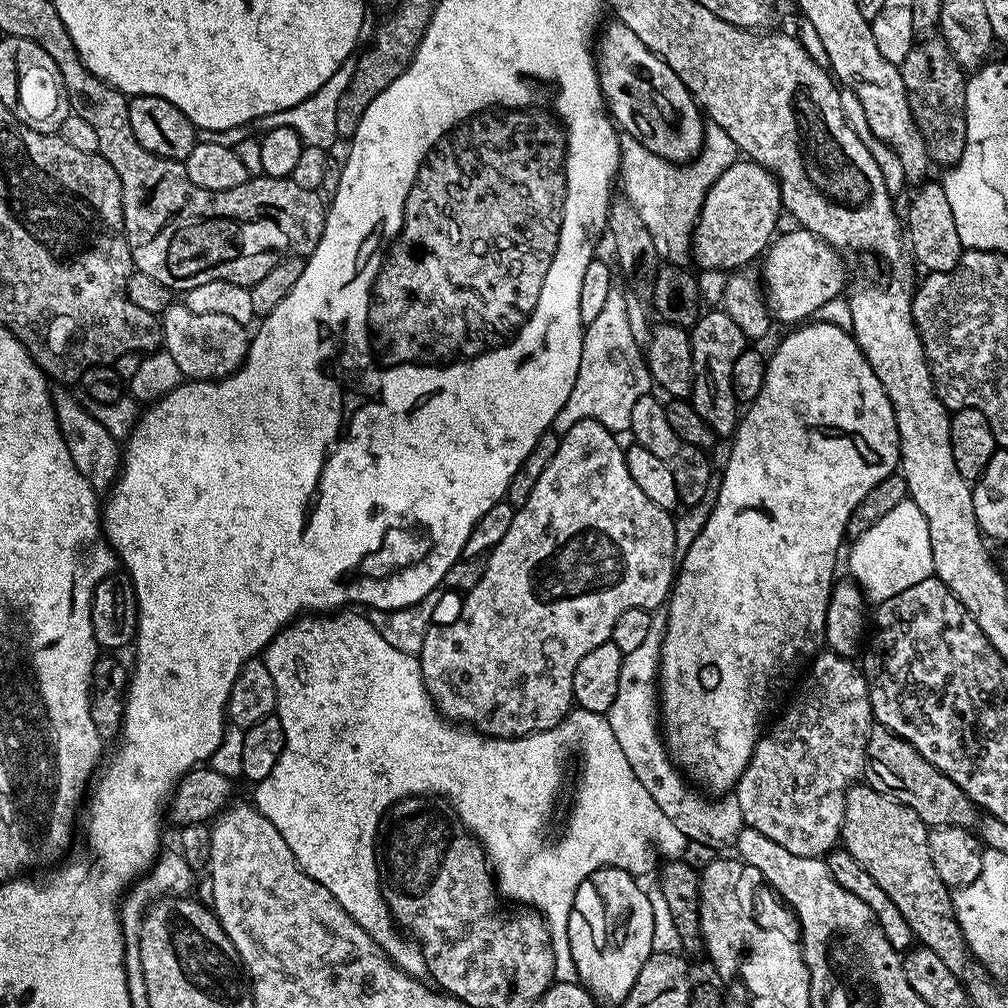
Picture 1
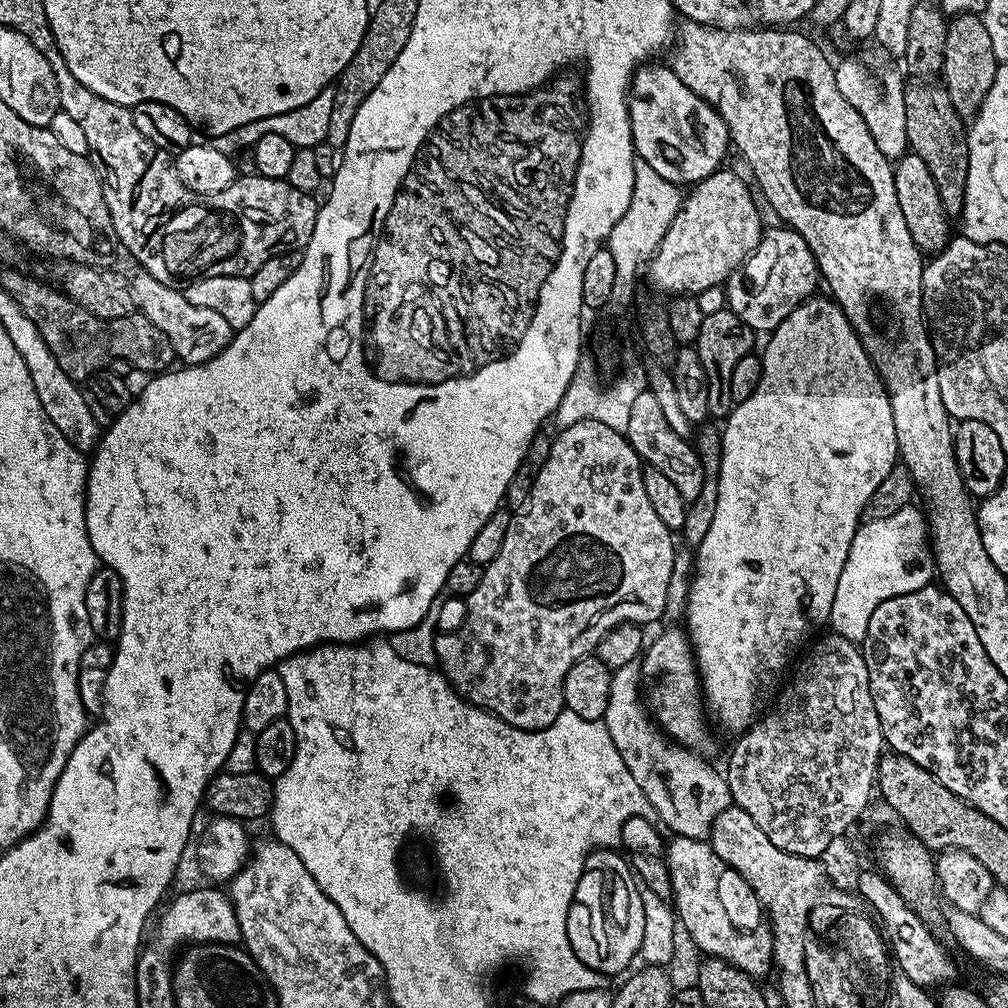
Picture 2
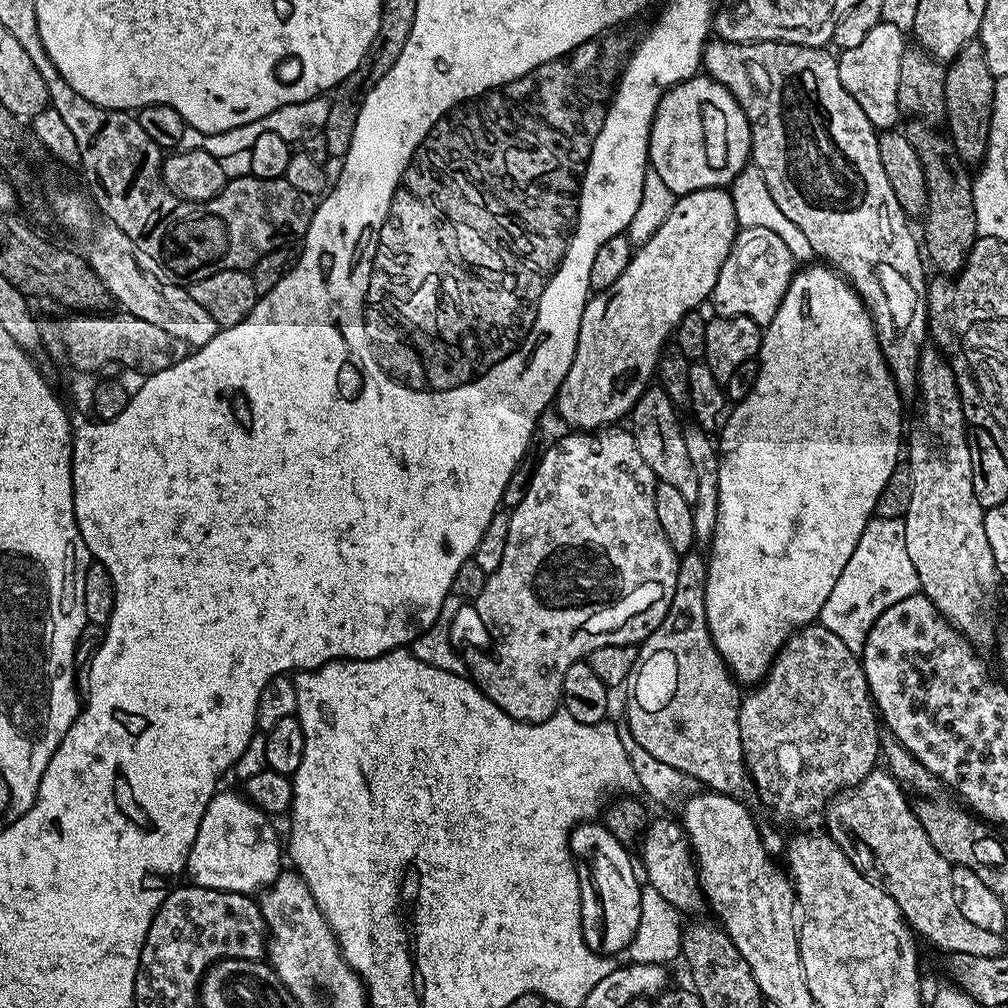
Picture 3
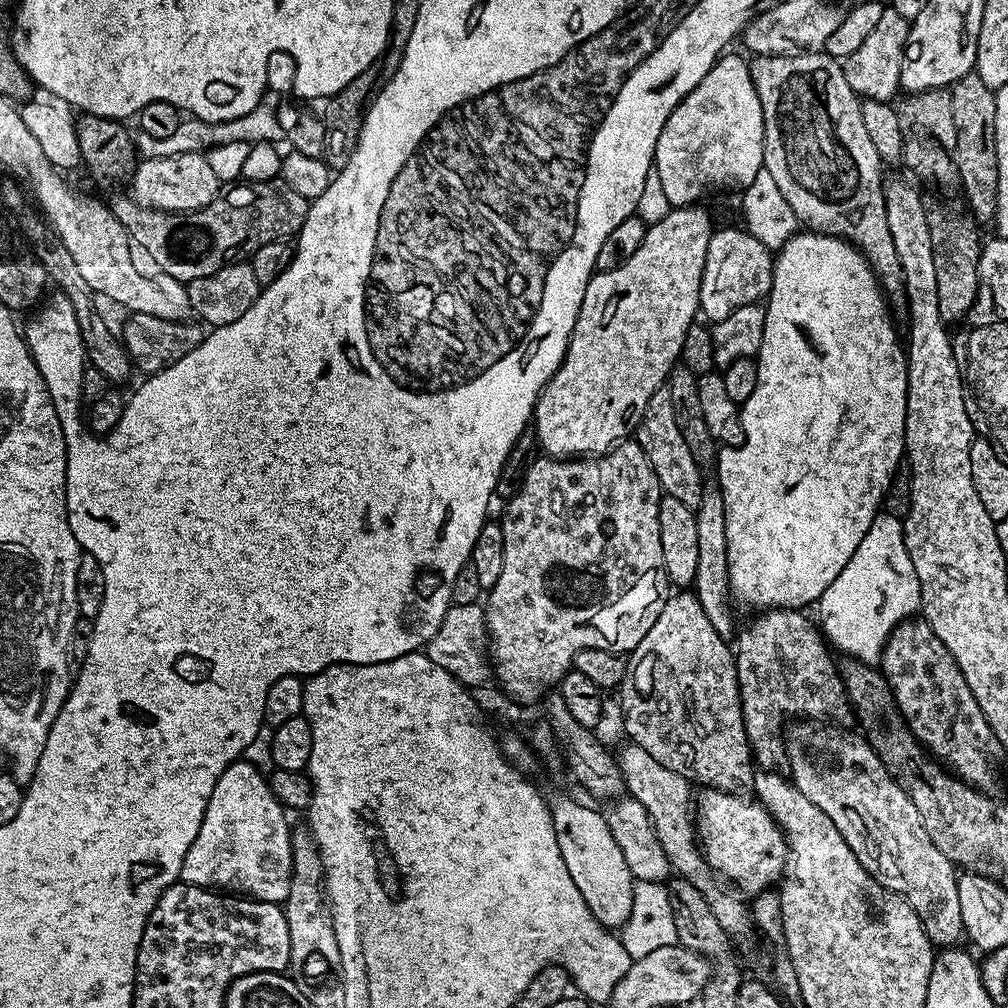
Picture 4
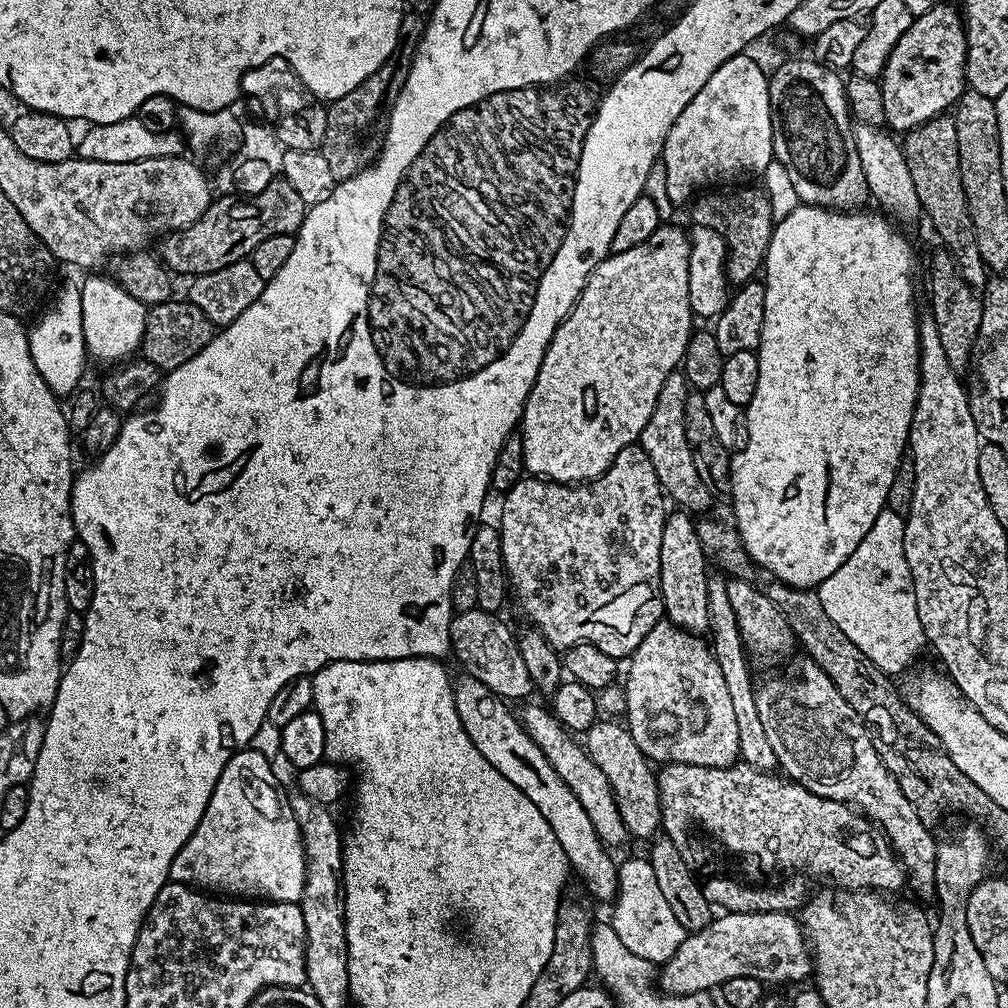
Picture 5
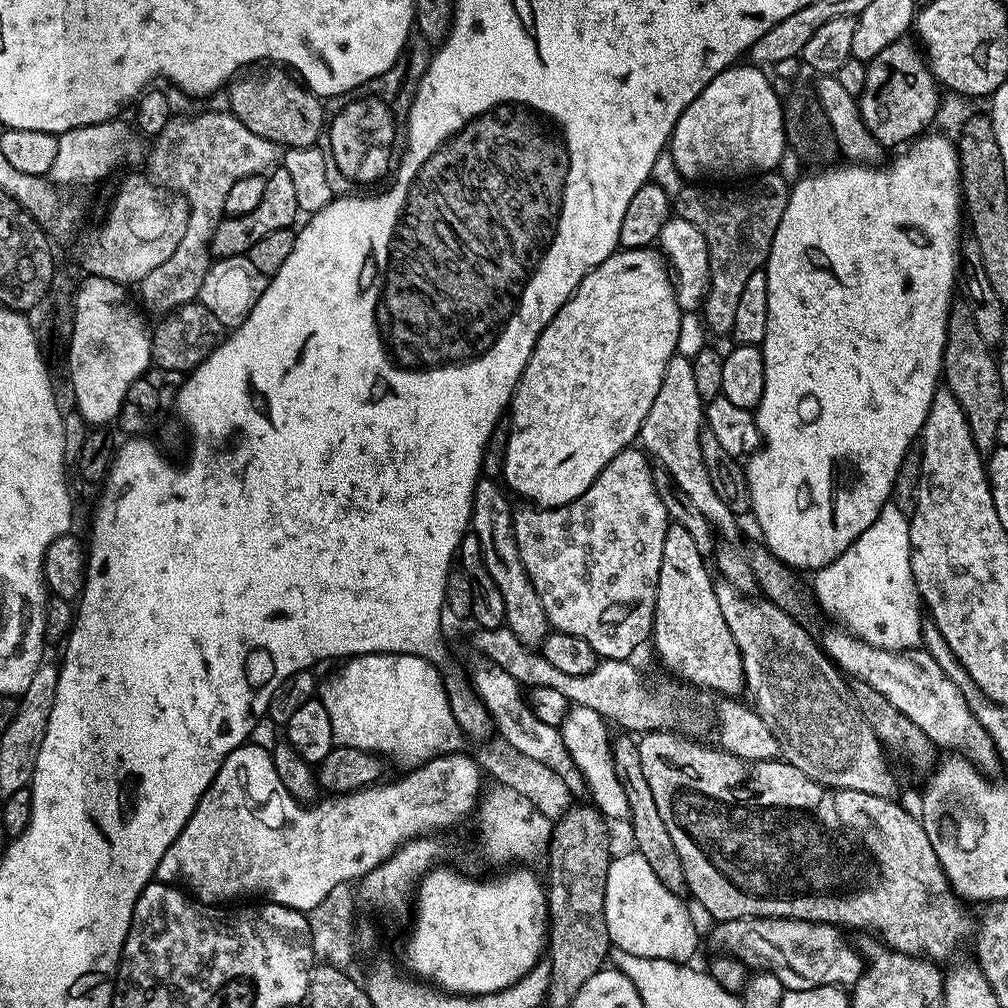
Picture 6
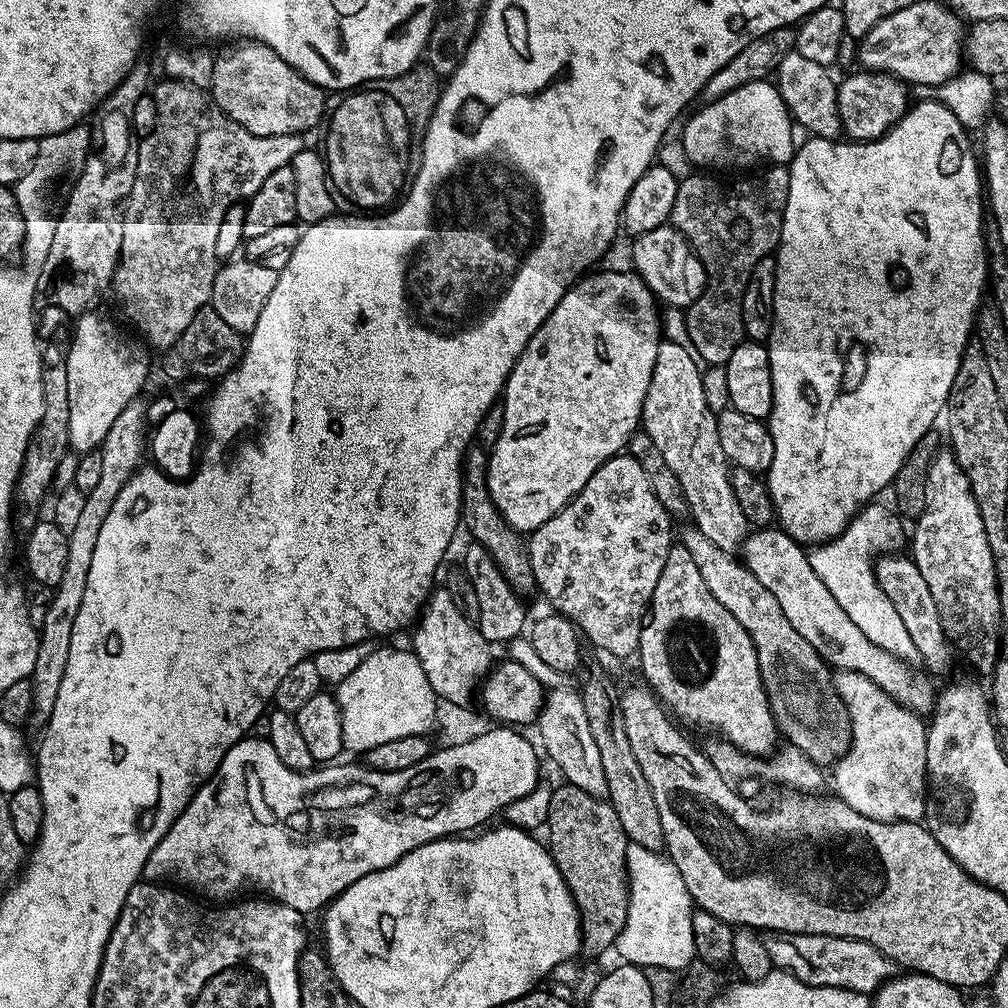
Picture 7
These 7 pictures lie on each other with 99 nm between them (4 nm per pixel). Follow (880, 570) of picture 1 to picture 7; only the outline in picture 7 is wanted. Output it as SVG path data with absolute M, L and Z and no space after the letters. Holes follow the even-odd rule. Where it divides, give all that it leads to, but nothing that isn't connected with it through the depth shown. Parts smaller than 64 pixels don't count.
M869 502L857 512L856 517L846 526L841 536L835 536L833 540L825 540L823 544L817 544L808 552L810 566L814 566L814 574L826 582L826 590L838 598L838 606L854 618L854 626L870 638L882 650L892 652L900 659L909 662L917 659L916 644L906 631L906 625L902 618L898 618L898 610L886 598L884 591L878 586L874 571L874 558L881 554L892 554L897 551L900 543L905 543L905 521L891 507L888 508L881 502Z

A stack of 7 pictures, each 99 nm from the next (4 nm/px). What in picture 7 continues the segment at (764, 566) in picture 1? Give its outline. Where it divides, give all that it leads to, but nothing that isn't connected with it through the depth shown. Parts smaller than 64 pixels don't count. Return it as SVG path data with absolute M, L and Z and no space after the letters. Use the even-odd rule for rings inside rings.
M921 99L921 104L913 103L908 111L904 113L897 124L890 129L879 140L866 140L863 142L843 142L839 139L827 140L821 136L812 136L804 145L795 149L791 164L787 165L789 172L789 197L786 198L784 221L782 222L781 238L779 247L776 248L774 255L776 258L776 289L774 290L774 318L772 319L772 333L768 335L766 347L770 358L770 374L772 375L772 385L774 386L774 402L772 403L772 413L767 418L768 432L772 435L774 442L774 458L770 462L766 473L766 483L768 486L768 496L772 499L772 511L779 527L788 535L792 536L802 546L815 546L823 544L825 540L833 540L835 536L841 536L846 530L846 526L856 517L857 512L865 504L875 501L880 491L887 489L891 485L892 479L902 470L902 462L914 450L918 438L922 438L926 433L933 431L936 419L941 419L945 411L950 386L954 386L954 374L958 374L958 362L964 357L966 346L973 339L976 314L982 307L980 299L986 296L986 289L990 284L990 273L988 261L990 253L986 247L986 231L984 232L984 216L986 220L986 200L982 195L982 168L978 163L978 156L972 153L972 144L964 140L966 129L958 118L954 116L950 109L933 99Z

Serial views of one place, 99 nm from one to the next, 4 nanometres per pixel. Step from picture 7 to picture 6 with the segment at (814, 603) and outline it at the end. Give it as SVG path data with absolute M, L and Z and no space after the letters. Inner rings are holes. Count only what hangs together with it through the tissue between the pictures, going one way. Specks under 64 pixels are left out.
M835 627L825 634L822 647L824 655L841 673L847 674L852 680L866 682L878 690L878 694L882 694L890 706L906 714L906 718L910 718L910 722L914 722L914 726L918 726L918 730L922 730L922 734L926 734L926 738L930 738L937 749L955 750L972 761L979 771L996 774L1002 767L1002 761L990 734L980 725L958 686L946 678L938 662L934 662L927 650L909 648L907 652L891 652L870 646L843 627Z

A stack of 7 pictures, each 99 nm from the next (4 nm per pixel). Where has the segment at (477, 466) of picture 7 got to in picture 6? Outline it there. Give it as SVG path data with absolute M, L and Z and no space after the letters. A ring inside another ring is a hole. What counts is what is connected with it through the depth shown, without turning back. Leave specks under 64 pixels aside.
M492 478L476 481L470 532L478 538L480 552L484 555L484 565L490 578L494 578L494 586L502 590L502 603L506 606L504 624L512 631L514 638L518 638L528 649L536 650L543 645L550 625L546 610L542 610L542 598L538 598L538 590L534 590L534 582L530 582L530 574L526 574L526 566L522 566L522 554L518 554L518 542L514 538L512 525L514 507L504 497L505 489L496 483Z

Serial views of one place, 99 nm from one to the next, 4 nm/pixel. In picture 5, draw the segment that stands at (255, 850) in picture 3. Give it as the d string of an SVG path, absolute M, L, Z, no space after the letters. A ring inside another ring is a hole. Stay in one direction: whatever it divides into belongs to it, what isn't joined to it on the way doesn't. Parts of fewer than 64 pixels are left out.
M241 750L232 755L214 786L214 794L210 794L202 822L198 822L194 834L190 834L182 850L178 850L172 860L168 871L169 881L211 890L228 898L256 897L281 904L299 901L304 892L304 847L285 793L280 793L276 785L272 766L271 759L251 750Z

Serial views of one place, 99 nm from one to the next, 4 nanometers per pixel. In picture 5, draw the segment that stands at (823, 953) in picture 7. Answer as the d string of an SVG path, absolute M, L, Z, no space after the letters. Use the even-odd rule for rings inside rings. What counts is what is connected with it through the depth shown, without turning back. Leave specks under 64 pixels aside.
M724 912L700 932L685 935L679 950L659 969L658 984L665 993L685 996L719 989L730 978L754 978L771 986L796 984L807 976L809 979L813 972L810 944L795 915L787 912Z

